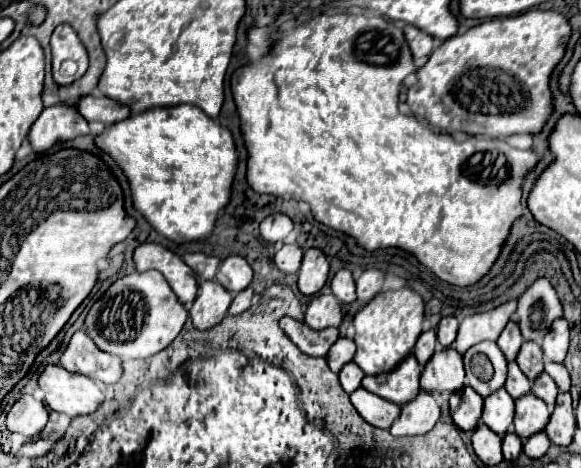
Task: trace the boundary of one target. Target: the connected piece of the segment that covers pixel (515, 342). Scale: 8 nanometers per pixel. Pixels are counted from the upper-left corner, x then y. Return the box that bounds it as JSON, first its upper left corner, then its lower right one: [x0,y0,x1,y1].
[497,322,523,360]

